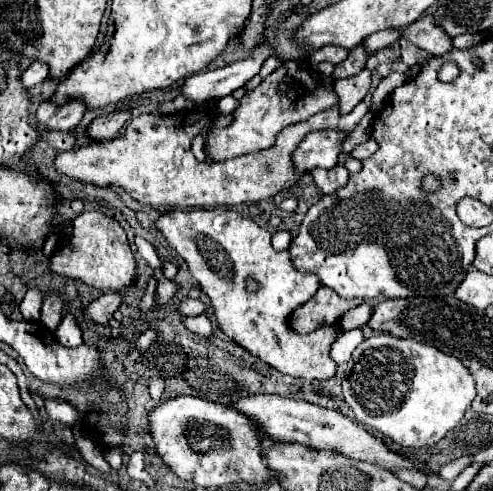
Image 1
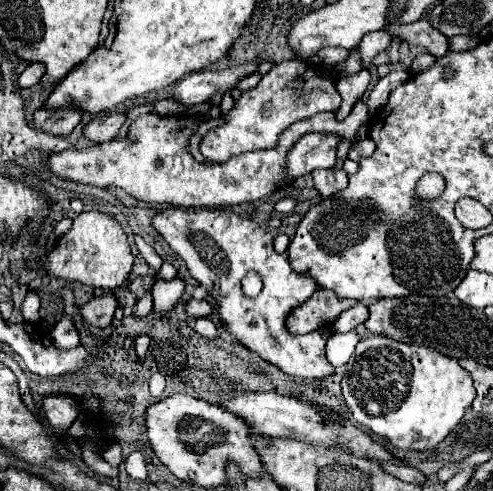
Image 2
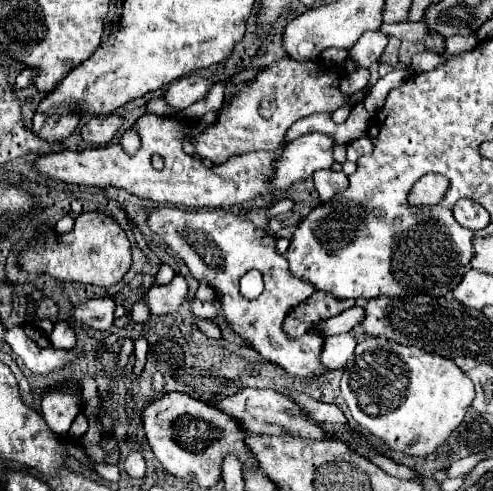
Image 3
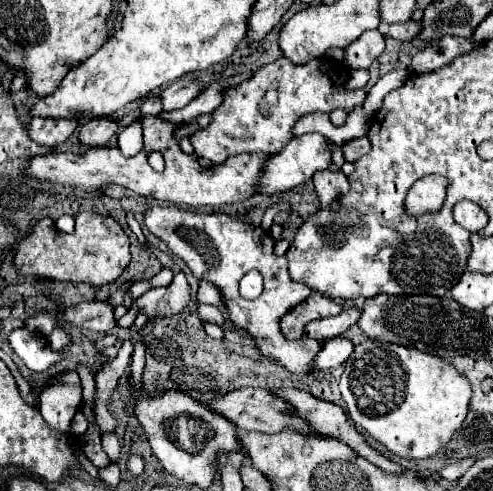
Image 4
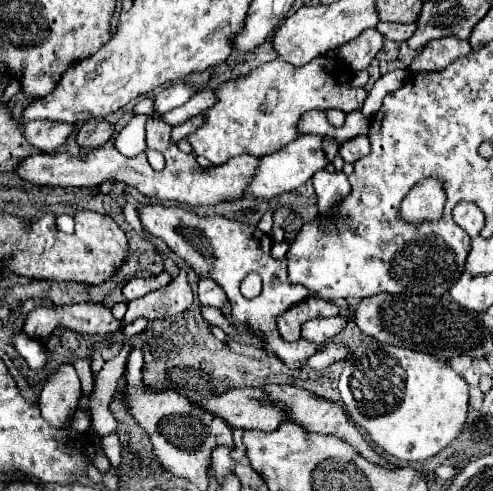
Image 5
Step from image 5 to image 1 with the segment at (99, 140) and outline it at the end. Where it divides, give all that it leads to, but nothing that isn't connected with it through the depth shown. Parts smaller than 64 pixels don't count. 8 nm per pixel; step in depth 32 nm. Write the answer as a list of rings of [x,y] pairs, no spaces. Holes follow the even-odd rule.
[[[130,110],[108,112],[104,116],[94,118],[86,132],[92,140],[108,140],[108,138],[114,138],[128,120],[130,120]]]

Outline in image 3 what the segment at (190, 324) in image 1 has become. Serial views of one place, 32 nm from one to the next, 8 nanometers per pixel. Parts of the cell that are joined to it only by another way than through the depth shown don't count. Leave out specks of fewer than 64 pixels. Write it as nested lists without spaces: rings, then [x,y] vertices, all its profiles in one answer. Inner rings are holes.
[[[198,320],[196,326],[198,326],[198,330],[204,332],[208,338],[220,339],[220,328],[218,328],[212,320]]]

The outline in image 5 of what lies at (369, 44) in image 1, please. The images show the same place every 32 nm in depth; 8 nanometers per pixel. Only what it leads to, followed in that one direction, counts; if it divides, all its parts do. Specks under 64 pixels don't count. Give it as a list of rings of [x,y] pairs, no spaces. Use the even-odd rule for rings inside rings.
[[[372,28],[372,30],[364,30],[356,40],[338,48],[338,52],[340,52],[340,58],[352,70],[366,70],[382,48],[384,48],[384,38],[376,28]]]

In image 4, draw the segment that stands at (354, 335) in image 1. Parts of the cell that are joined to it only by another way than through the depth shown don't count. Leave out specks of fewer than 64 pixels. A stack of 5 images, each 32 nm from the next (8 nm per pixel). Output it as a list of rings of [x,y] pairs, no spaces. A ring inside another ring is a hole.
[[[346,336],[330,338],[330,340],[324,342],[324,346],[322,346],[322,350],[320,350],[318,358],[316,358],[316,364],[318,364],[320,370],[336,368],[336,366],[340,366],[340,364],[344,364],[348,360],[352,350],[354,350],[354,344]]]

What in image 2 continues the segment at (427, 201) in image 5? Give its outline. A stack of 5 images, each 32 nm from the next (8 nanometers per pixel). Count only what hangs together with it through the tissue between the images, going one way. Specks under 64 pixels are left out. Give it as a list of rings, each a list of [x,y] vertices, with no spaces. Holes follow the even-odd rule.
[[[426,174],[420,178],[416,192],[422,198],[438,198],[444,192],[444,178],[440,174]]]

